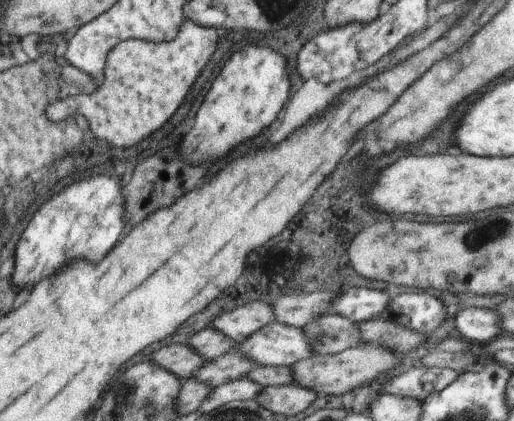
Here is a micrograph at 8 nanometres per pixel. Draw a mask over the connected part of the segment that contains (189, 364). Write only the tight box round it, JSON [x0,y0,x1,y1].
[152,345,210,379]

